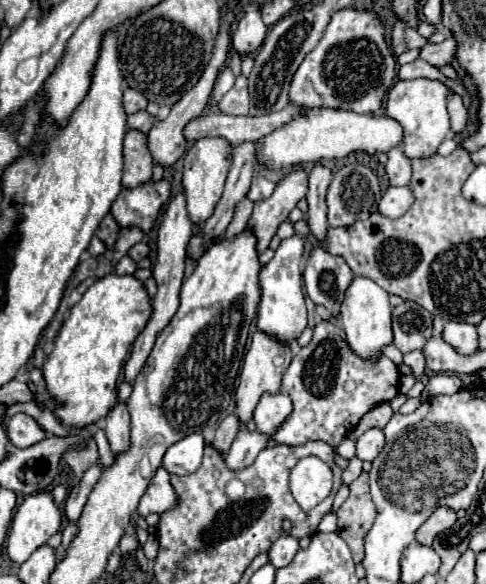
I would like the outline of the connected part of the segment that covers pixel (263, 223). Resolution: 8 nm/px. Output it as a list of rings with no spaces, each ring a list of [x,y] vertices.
[[[298,168],[284,176],[274,194],[268,200],[260,200],[254,204],[254,212],[250,218],[250,228],[258,238],[258,252],[264,252],[276,234],[278,226],[288,218],[290,210],[296,208],[298,200],[308,194],[308,174],[304,168]]]

